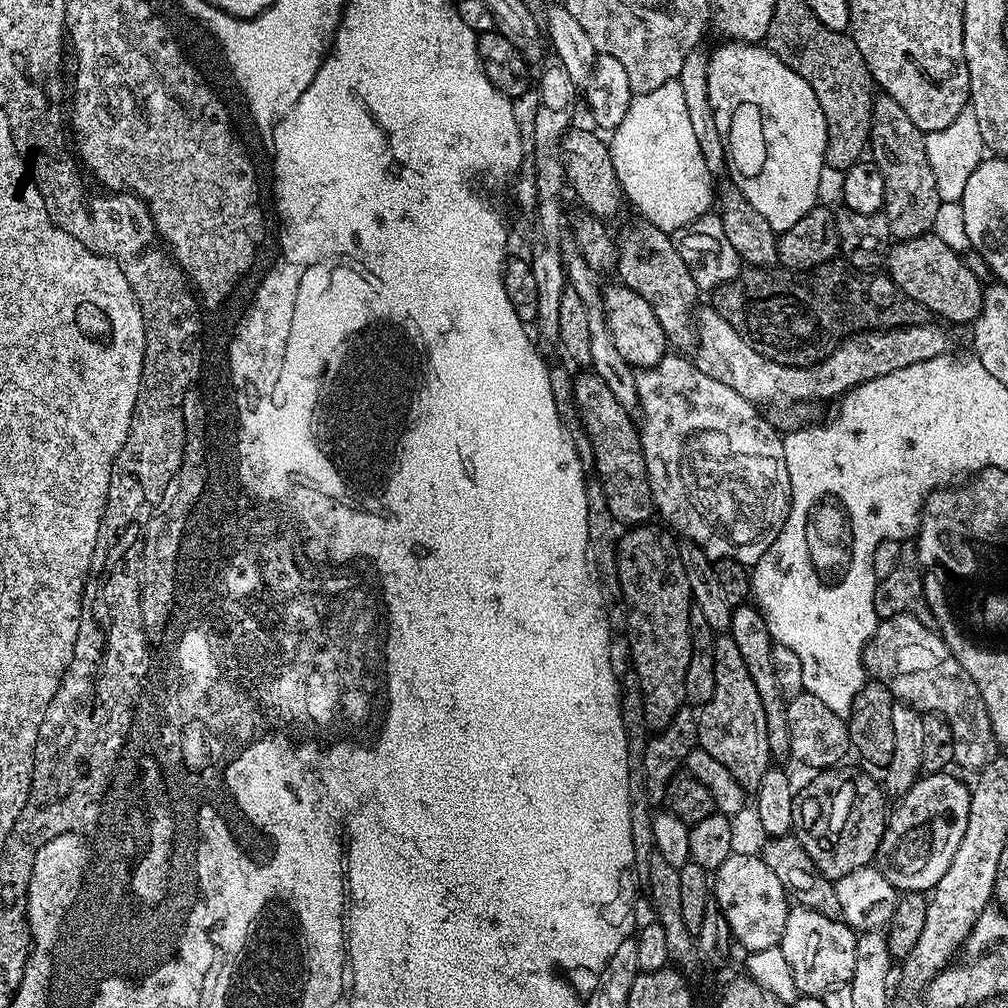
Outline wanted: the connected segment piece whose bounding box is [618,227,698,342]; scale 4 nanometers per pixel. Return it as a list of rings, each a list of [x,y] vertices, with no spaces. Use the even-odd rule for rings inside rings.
[[[649,227],[637,244],[628,244],[618,256],[618,273],[624,279],[623,287],[641,295],[650,304],[669,341],[692,340],[694,336],[694,309],[698,289],[686,262],[678,254],[673,237],[660,229]]]

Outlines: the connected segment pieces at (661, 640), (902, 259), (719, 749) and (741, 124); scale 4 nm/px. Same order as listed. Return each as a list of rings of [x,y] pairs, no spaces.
[[[648,530],[625,531],[628,533],[621,538],[616,552],[616,576],[628,603],[628,644],[644,691],[642,716],[649,729],[659,730],[686,704],[684,687],[692,653],[690,614],[694,601],[677,541],[664,532],[644,531]]]
[[[933,234],[897,243],[889,251],[886,272],[899,291],[906,293],[910,298],[914,298],[914,302],[918,302],[928,309],[933,317],[941,316],[942,319],[949,320],[952,324],[968,325],[971,325],[980,317],[980,311],[984,306],[984,288],[982,284],[967,269],[963,259]]]
[[[720,634],[713,639],[714,654],[714,694],[710,702],[698,712],[696,738],[698,746],[718,758],[745,790],[756,790],[762,781],[764,772],[770,766],[768,735],[766,734],[766,714],[762,710],[762,698],[758,698],[758,689],[746,662],[742,662],[742,650],[734,642],[731,634]]]
[[[728,43],[732,44],[724,44],[721,48],[714,49],[712,57],[708,60],[706,93],[709,106],[713,110],[732,108],[732,121],[728,124],[728,172],[732,175],[731,183],[745,196],[746,202],[750,204],[754,211],[770,224],[775,233],[779,234],[790,230],[790,226],[794,226],[794,222],[798,222],[798,218],[802,218],[802,214],[806,214],[811,208],[817,207],[819,200],[816,199],[820,196],[820,179],[823,178],[824,172],[826,173],[824,151],[828,149],[828,123],[822,114],[822,106],[818,106],[818,98],[814,94],[814,90],[810,90],[807,82],[797,72],[790,70],[790,66],[783,64],[774,53],[768,51],[767,47],[761,46],[759,43]]]

